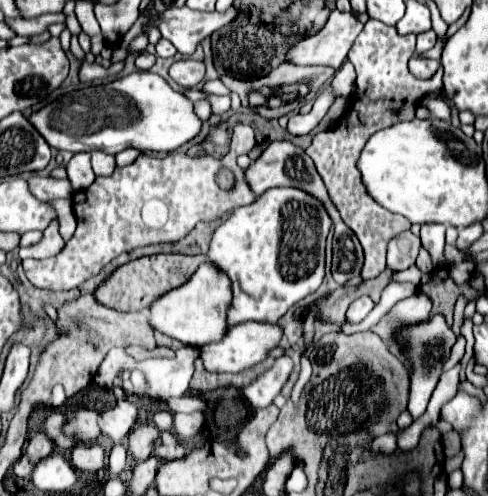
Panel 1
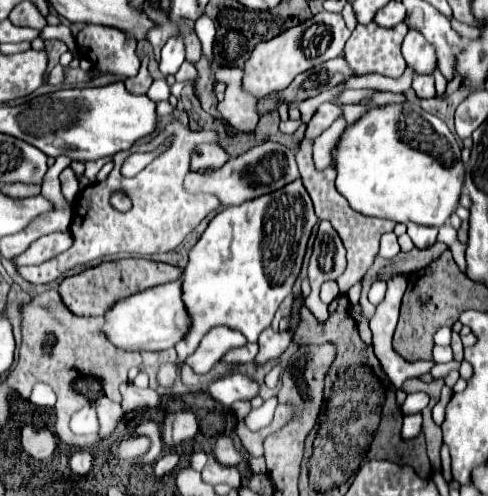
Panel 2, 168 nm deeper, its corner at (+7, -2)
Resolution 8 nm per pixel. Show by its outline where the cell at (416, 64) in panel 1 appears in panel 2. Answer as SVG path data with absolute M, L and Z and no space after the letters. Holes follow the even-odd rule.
M431 75L413 77L413 91L419 99L433 99L435 97L435 81Z

